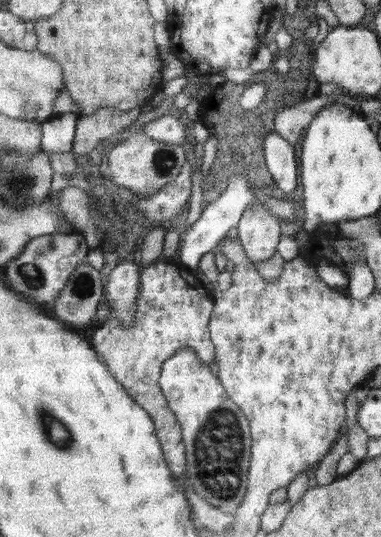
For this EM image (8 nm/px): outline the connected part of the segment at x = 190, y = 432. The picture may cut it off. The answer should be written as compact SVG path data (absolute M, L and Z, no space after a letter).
M183 347L164 362L160 385L168 398L169 407L180 422L182 433L185 432L185 446L189 456L187 476L191 478L191 484L212 506L236 515L248 494L252 464L252 429L249 420L236 401L229 397L220 377L211 372L208 364L191 347Z

